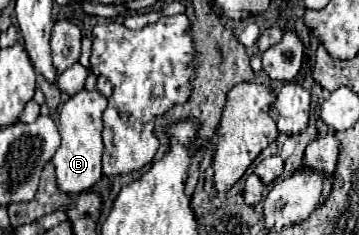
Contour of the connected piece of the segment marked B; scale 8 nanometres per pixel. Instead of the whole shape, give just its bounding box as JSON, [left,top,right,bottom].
[53,91,107,195]

